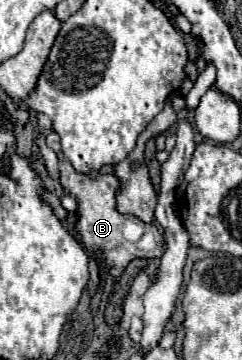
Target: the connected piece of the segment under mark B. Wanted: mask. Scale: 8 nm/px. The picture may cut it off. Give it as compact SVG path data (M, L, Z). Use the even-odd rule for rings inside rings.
M51 132L47 136L47 146L51 150L55 150L55 154L59 156L59 170L61 170L61 186L65 188L67 194L71 194L73 198L77 198L79 202L79 222L77 222L77 230L81 234L81 240L85 244L85 248L89 252L95 252L95 250L101 250L103 256L105 256L105 262L109 266L109 274L113 278L119 278L121 272L125 270L125 266L133 260L133 258L159 258L163 254L163 236L159 234L159 230L151 224L149 232L153 232L155 236L155 250L141 250L137 242L131 242L125 238L123 234L123 228L125 228L125 222L127 222L127 216L121 216L115 208L115 192L119 188L119 180L113 176L113 174L103 174L99 178L91 178L91 176L85 176L85 174L79 174L75 172L75 168L71 166L71 162L63 156L61 152L61 146L59 146L59 136L55 132Z

